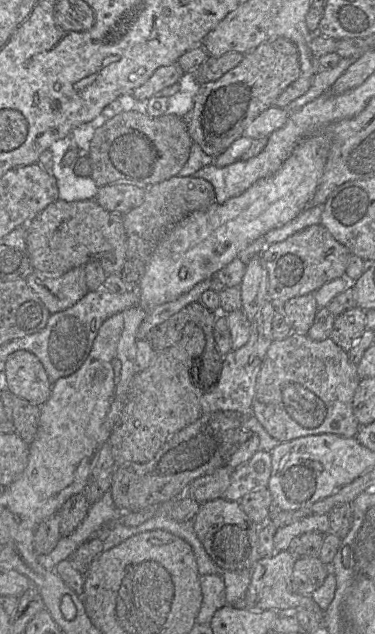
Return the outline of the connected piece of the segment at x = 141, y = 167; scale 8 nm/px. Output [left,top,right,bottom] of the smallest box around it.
[87,109,193,188]

